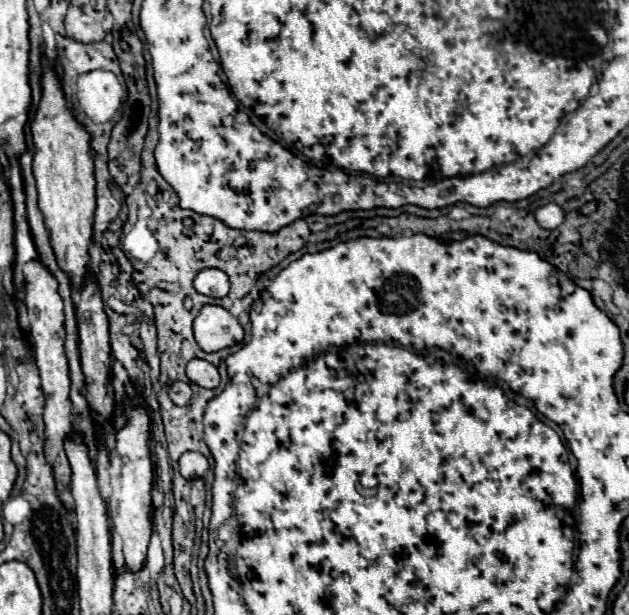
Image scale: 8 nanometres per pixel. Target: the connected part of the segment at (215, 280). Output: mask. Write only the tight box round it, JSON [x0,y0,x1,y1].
[194,270,230,298]

